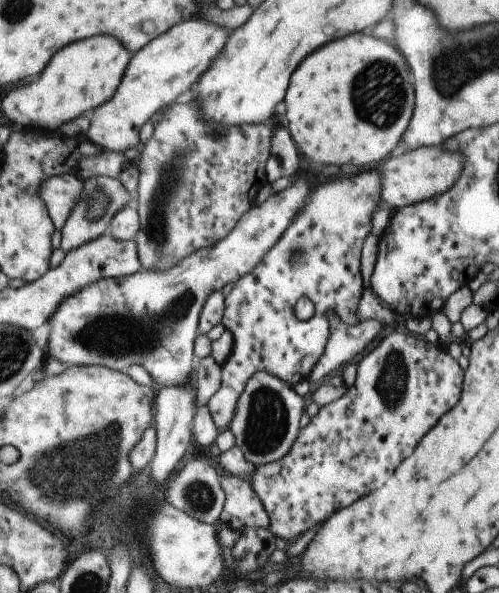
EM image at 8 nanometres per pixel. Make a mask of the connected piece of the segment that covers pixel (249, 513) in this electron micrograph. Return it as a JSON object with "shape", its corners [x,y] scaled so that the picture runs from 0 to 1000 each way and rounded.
{"shape":[[[455,798],[443,806],[453,847],[441,872],[441,882],[487,899],[493,892],[537,892],[543,874],[529,847],[507,825],[503,811]]]}

